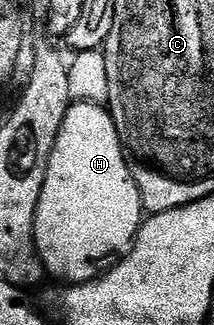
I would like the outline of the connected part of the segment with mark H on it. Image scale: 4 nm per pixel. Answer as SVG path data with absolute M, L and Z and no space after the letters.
M73 102L62 120L57 141L46 166L46 178L34 222L34 238L37 240L37 250L46 273L57 279L54 281L69 284L85 284L88 280L96 280L102 271L101 263L104 260L124 258L133 249L133 239L142 223L141 195L125 161L117 127L108 107Z

